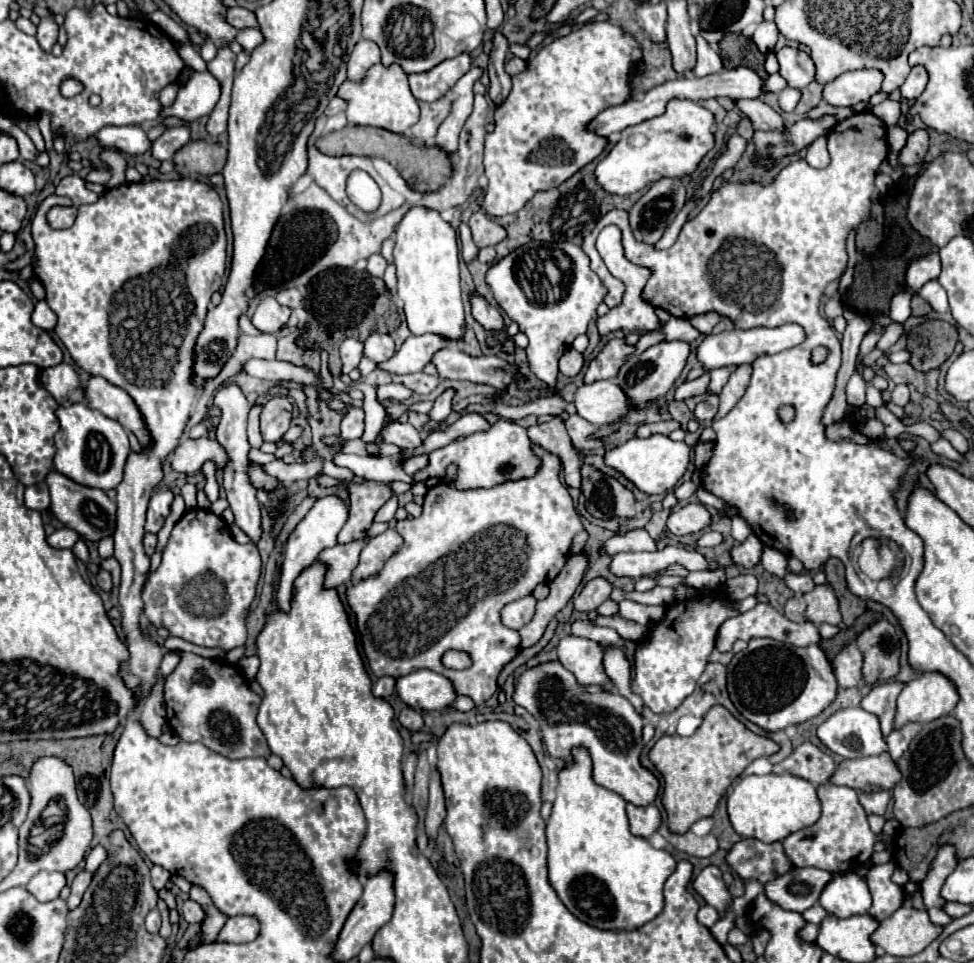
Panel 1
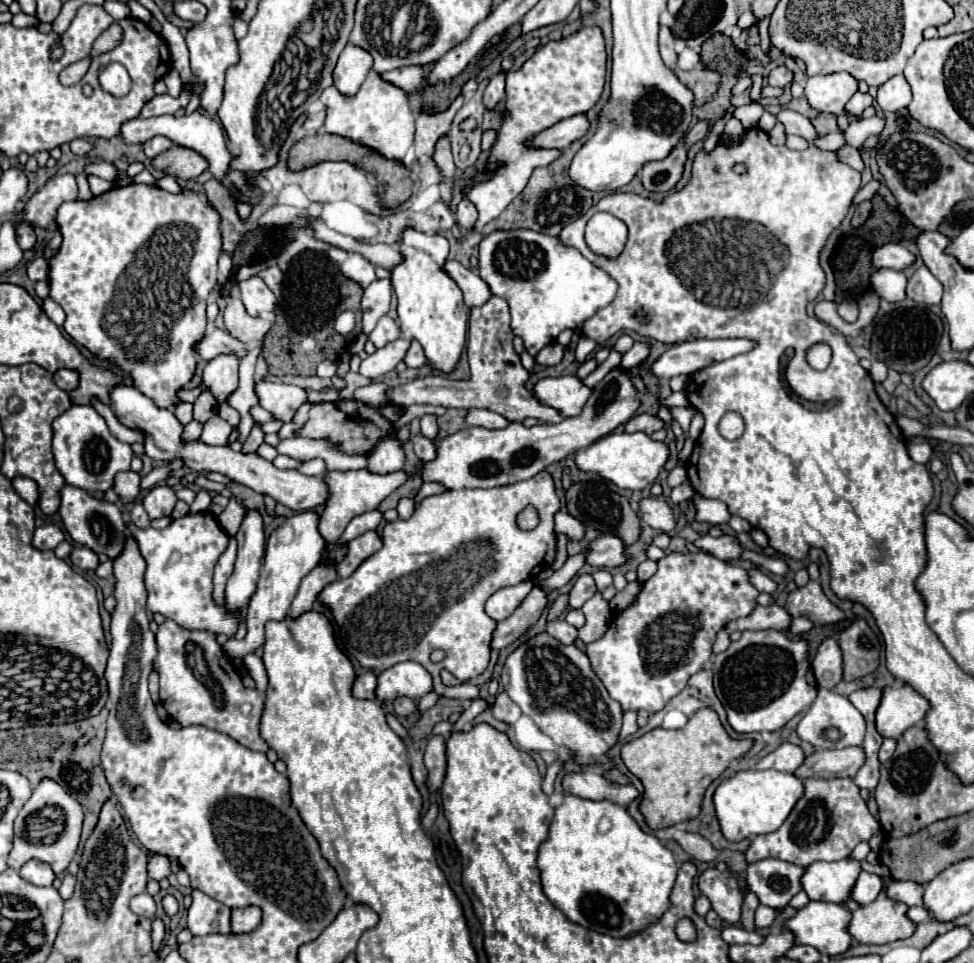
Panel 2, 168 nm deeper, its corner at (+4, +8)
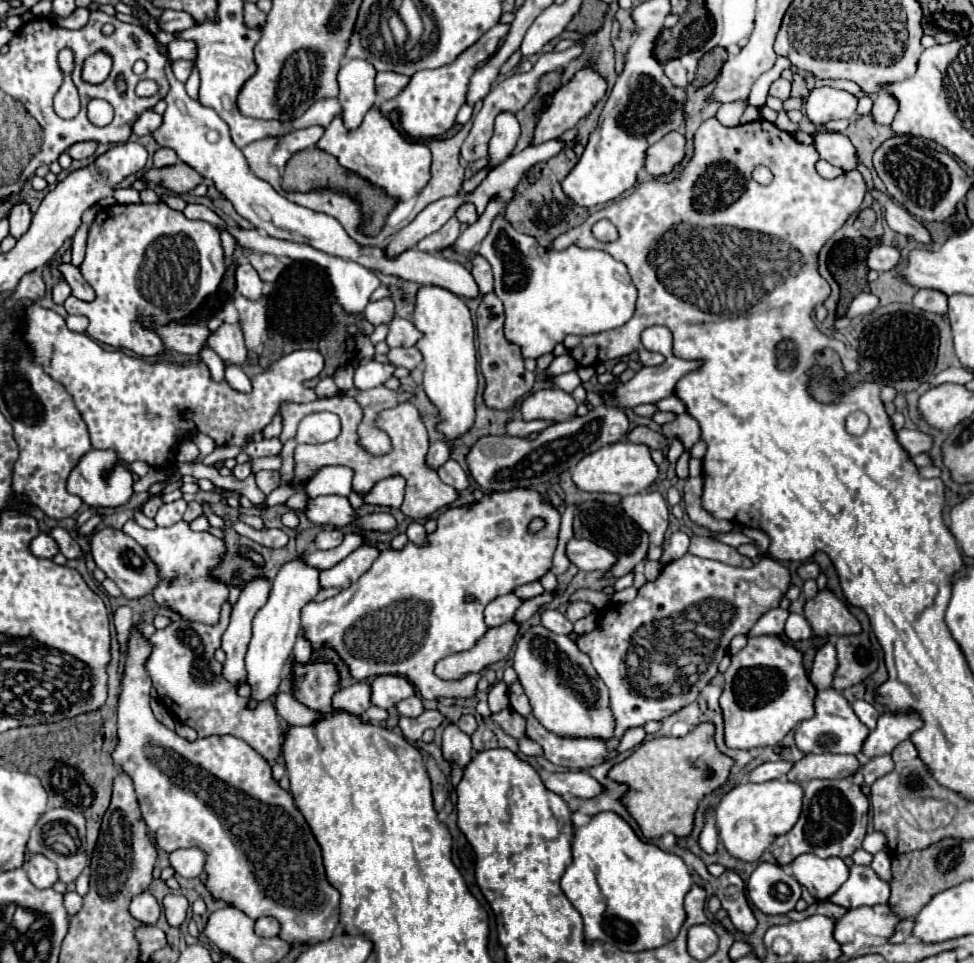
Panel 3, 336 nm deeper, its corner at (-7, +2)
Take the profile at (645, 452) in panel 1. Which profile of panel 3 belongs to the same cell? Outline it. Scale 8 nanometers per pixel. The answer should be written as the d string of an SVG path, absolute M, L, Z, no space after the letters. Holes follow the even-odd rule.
M615 442L603 446L601 450L585 456L573 468L573 482L585 492L613 492L621 496L631 496L647 490L659 476L659 466L651 458L651 450L645 444Z

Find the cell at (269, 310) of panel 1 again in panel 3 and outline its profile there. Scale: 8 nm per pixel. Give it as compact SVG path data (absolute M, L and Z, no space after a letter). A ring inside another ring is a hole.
M241 262L235 272L237 278L237 292L243 294L249 300L259 300L263 298L263 280L259 274L253 270L249 262Z

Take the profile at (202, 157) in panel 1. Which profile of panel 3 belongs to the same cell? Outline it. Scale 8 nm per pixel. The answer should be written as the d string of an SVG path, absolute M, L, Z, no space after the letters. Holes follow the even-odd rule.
M177 162L165 168L151 168L147 172L147 180L153 184L161 184L175 194L185 194L193 190L197 184L201 184L203 176L197 170L193 170L189 164Z

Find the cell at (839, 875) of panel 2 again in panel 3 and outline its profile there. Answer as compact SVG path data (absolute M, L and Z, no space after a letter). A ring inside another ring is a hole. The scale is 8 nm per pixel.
M815 854L795 858L791 872L817 902L831 898L849 878L849 868L841 858L817 858Z

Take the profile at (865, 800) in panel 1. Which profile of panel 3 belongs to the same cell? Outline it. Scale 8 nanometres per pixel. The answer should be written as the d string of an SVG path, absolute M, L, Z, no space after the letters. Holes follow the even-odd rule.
M857 700L857 702L853 702L853 710L855 710L855 714L859 716L859 720L861 720L867 728L875 730L879 712L875 710L873 704L869 704L869 702L865 702L865 700Z

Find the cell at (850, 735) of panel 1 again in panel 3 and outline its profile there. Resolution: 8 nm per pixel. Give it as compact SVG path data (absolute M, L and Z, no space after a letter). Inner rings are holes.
M833 688L817 692L815 698L815 716L809 720L803 720L795 732L797 748L805 754L823 754L823 752L835 752L835 754L859 754L863 750L863 744L869 736L869 728L857 718L851 704Z

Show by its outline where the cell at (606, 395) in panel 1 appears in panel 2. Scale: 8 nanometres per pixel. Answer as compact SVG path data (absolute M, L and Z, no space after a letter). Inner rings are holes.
M576 376L542 378L532 388L532 394L544 404L558 410L562 416L578 416L590 396L590 388Z

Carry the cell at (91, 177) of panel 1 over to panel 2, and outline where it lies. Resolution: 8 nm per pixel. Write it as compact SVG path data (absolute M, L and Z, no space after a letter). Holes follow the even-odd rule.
M88 176L88 182L90 182L90 190L92 190L92 194L94 194L94 196L104 194L104 192L108 192L108 190L114 186L112 182L102 180L102 178L98 178L98 176Z

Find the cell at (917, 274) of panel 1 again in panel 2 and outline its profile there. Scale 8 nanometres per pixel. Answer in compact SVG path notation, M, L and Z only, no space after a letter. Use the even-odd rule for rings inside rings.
M884 244L872 252L872 264L874 268L892 268L892 270L904 270L914 262L914 254L908 252L900 244Z

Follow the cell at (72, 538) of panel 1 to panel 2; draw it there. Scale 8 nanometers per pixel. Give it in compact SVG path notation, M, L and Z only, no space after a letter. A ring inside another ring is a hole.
M48 524L34 530L32 546L38 550L54 550L62 540L64 540L64 532L58 526Z

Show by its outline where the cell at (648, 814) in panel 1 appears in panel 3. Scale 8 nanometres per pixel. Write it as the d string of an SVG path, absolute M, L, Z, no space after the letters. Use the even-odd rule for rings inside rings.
M581 770L549 774L549 778L545 780L545 786L559 796L571 794L571 796L577 796L583 800L595 798L605 790L593 776L589 776L587 772L581 772Z

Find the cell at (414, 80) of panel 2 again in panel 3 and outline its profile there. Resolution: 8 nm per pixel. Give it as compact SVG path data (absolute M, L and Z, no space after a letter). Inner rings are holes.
M379 72L375 78L379 100L395 98L409 84L409 80L411 80L409 76L401 76L401 74L393 74L393 72Z

